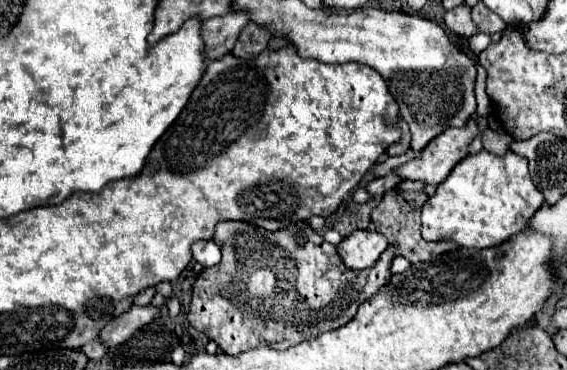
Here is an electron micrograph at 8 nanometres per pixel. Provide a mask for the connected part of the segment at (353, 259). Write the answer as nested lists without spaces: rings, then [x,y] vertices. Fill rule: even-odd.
[[[355,231],[337,245],[347,269],[369,269],[375,265],[379,255],[387,249],[387,239],[377,231]]]

